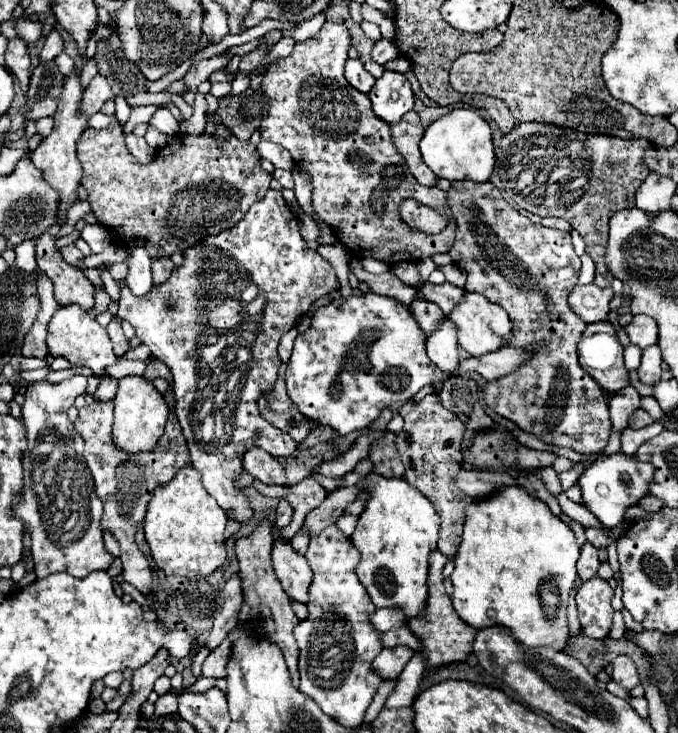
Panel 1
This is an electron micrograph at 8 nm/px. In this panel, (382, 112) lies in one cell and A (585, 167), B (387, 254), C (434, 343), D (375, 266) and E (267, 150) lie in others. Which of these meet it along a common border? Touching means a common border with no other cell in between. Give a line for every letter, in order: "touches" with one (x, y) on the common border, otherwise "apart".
A: apart
B: touches (375, 115)
C: apart
D: apart
E: apart

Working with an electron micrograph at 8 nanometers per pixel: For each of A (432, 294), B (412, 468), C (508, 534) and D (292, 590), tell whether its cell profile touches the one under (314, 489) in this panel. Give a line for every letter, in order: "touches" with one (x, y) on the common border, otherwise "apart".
A: apart
B: apart
C: apart
D: touches (283, 538)

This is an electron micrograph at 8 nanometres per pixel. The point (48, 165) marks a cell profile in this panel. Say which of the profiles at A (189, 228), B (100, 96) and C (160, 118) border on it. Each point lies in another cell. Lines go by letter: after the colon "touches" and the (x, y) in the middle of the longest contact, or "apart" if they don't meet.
A: touches (77, 154)
B: touches (80, 105)
C: apart

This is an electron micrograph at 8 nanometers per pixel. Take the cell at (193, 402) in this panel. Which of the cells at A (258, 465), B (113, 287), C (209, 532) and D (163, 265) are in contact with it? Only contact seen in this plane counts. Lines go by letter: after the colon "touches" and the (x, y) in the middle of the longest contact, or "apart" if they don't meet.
A: touches (262, 450)
B: touches (120, 291)
C: touches (209, 492)
D: touches (166, 279)

